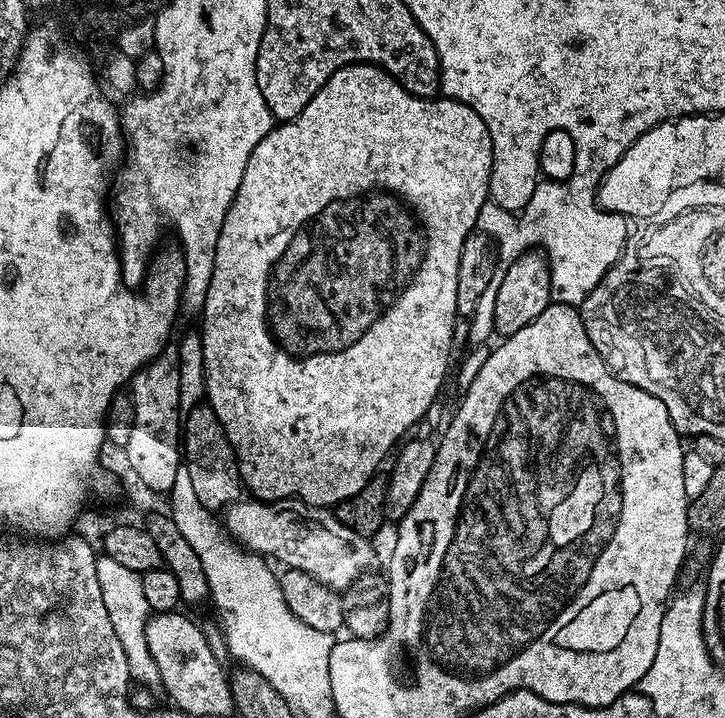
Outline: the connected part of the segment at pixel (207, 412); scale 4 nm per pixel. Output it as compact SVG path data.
M199 406L183 417L182 463L188 467L188 481L194 486L194 494L198 494L198 502L202 502L209 512L219 513L241 499L242 481L236 451L232 449L212 408Z

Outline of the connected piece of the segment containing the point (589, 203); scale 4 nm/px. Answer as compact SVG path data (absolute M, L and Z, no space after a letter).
M572 141L570 149L572 172L566 180L541 179L532 190L532 197L516 212L507 212L502 206L486 203L476 219L476 228L485 232L498 246L501 261L511 262L529 250L539 250L548 262L550 290L558 290L566 279L566 269L574 262L589 260L590 249L600 244L598 222L625 222L626 217L617 212L605 212L596 203L596 191L604 179L605 169L593 160L582 146Z

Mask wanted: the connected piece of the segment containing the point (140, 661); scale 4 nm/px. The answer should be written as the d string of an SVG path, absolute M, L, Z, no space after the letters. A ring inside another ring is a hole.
M103 554L97 557L96 569L99 589L102 590L102 600L110 616L110 624L126 650L129 679L150 689L159 689L161 675L150 655L149 647L146 646L145 628L152 611L146 598L143 597L141 575L127 569L126 566L119 565L118 562Z

